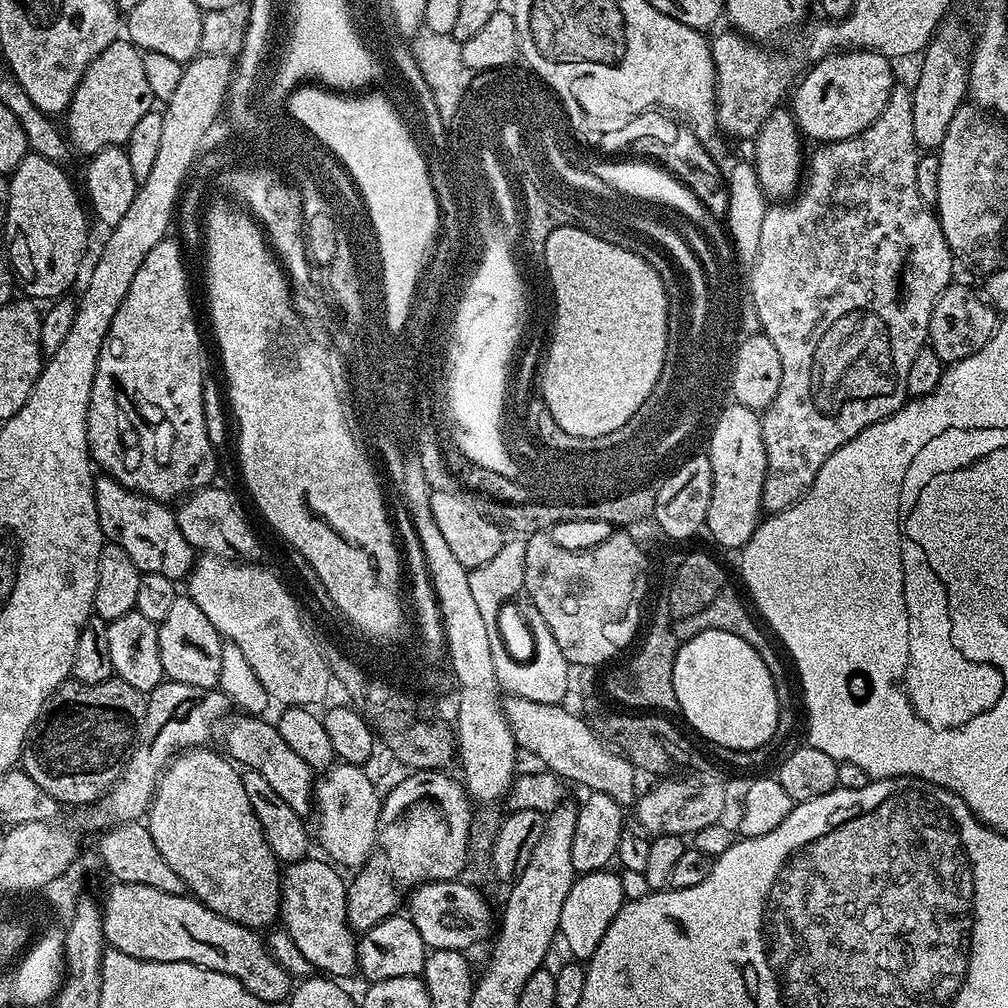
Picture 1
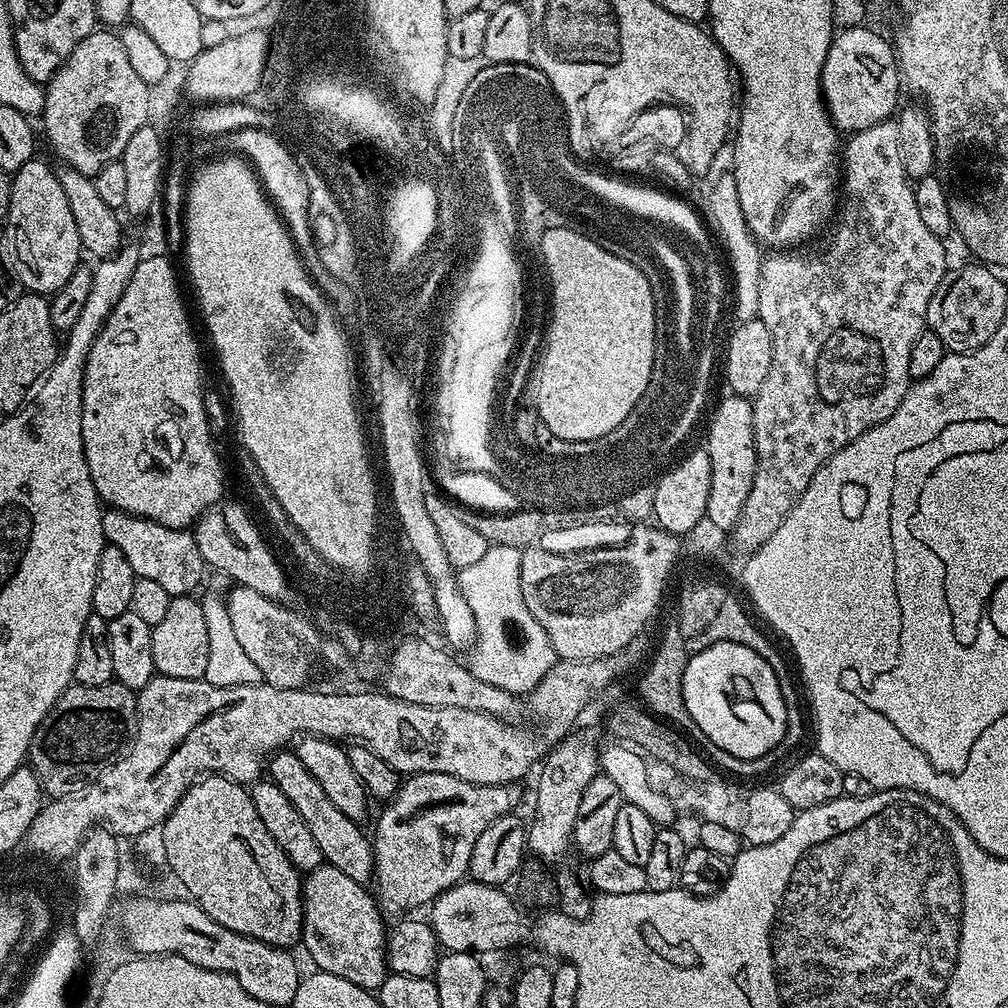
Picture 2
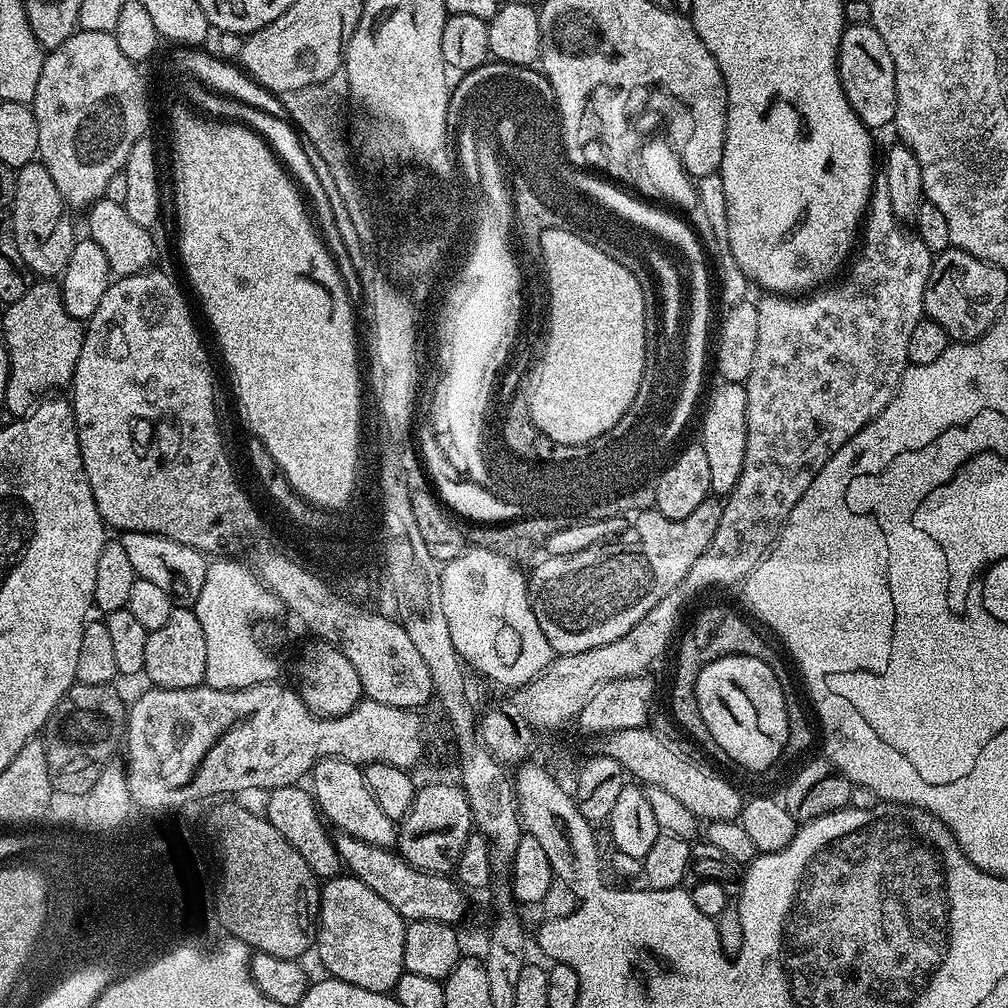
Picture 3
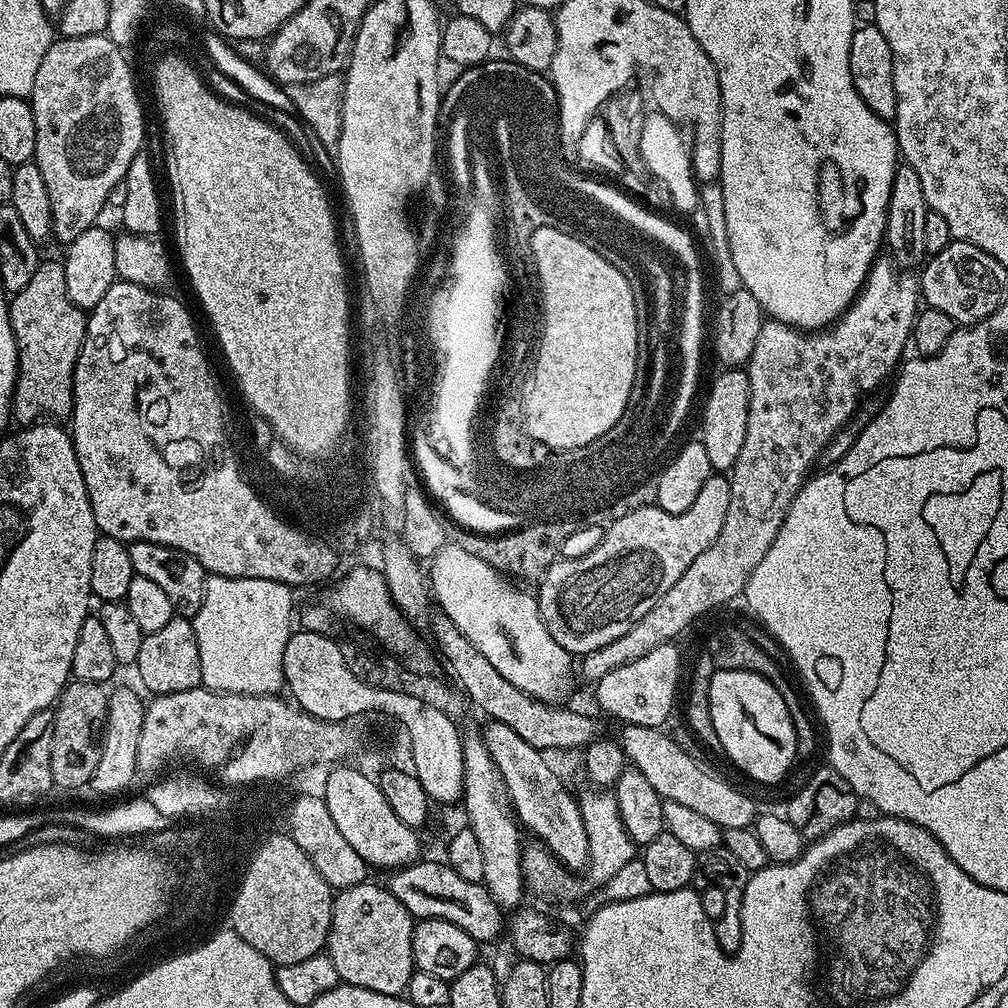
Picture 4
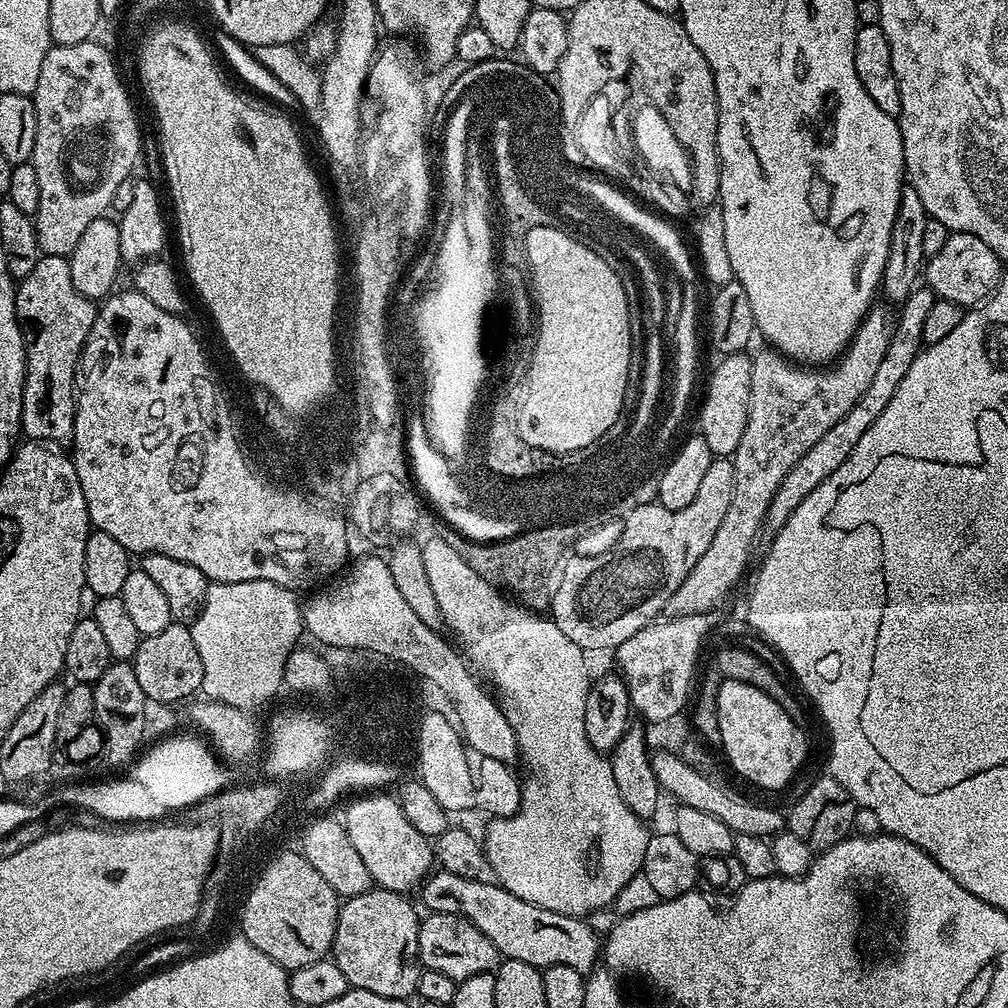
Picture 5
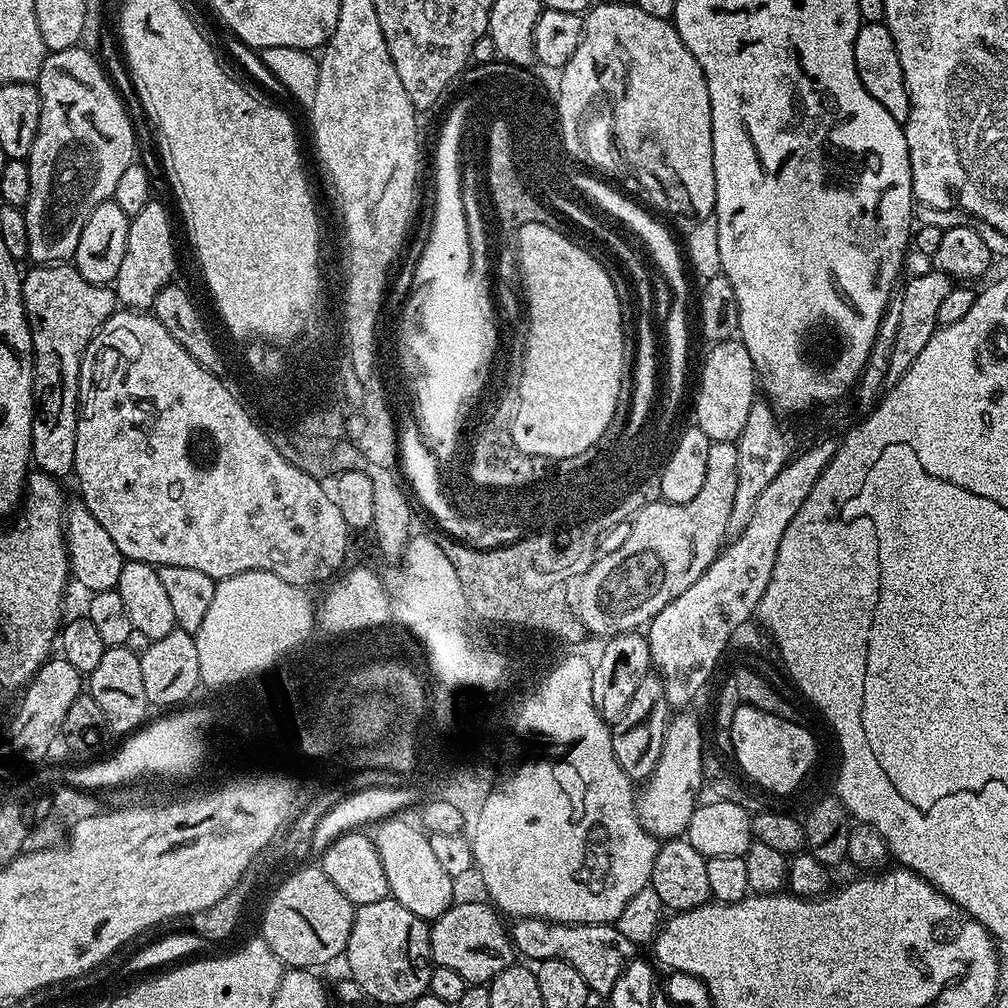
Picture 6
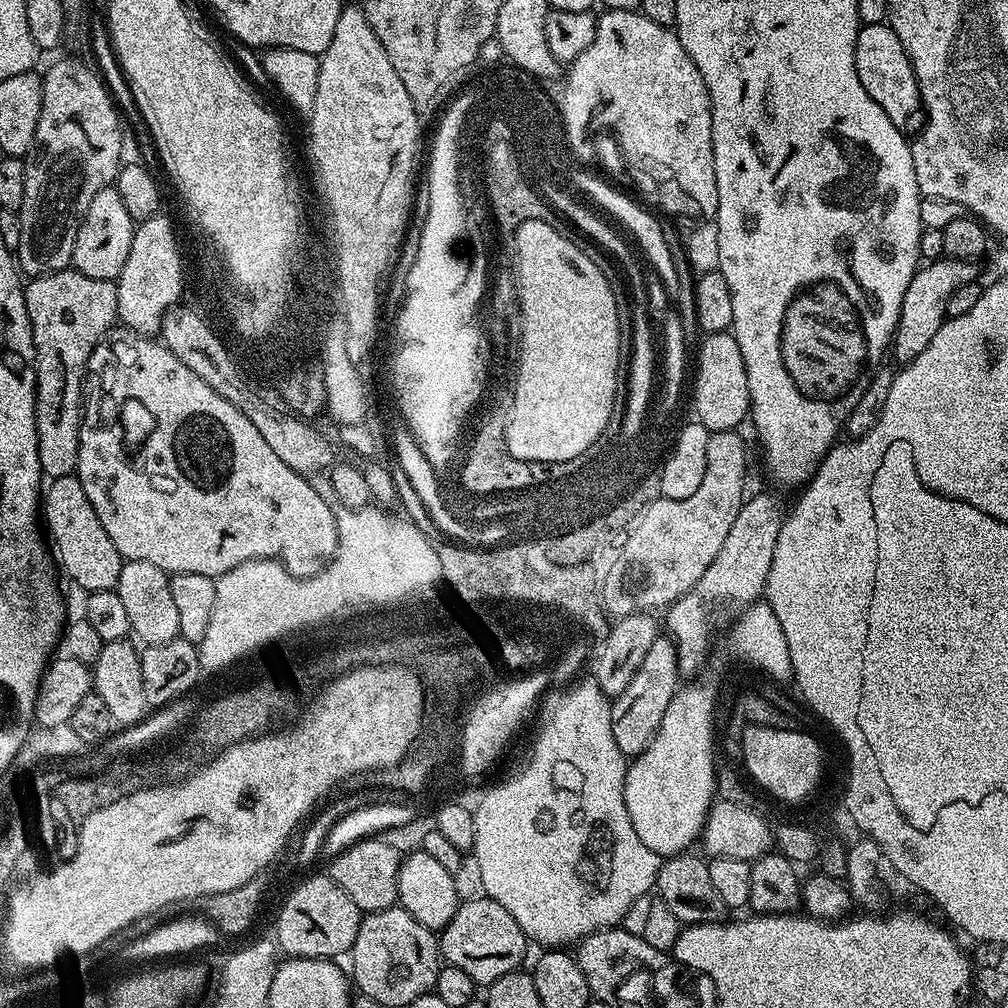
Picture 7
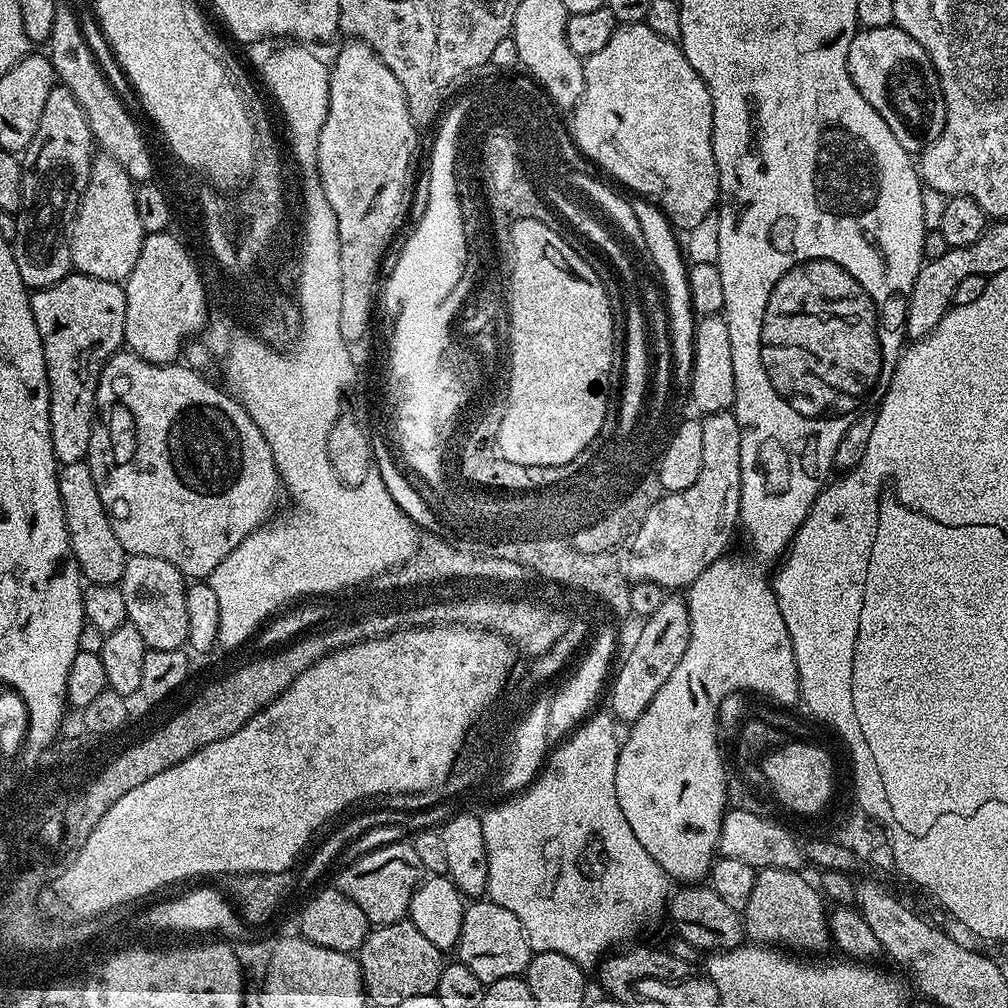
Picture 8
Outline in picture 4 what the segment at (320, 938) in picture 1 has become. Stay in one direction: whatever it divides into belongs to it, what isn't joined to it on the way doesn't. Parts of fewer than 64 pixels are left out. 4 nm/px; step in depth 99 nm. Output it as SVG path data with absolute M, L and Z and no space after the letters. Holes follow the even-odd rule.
M373 882L339 889L332 901L332 921L326 954L334 962L341 981L378 994L403 997L414 971L412 930L414 917L390 894Z

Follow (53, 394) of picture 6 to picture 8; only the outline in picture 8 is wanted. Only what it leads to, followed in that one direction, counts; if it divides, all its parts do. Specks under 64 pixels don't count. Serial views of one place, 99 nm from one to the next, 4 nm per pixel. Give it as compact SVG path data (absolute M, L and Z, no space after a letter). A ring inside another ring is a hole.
M73 270L50 286L35 289L30 299L48 367L50 442L54 446L57 465L73 464L84 460L88 454L100 371L124 344L124 286L114 280L90 278Z

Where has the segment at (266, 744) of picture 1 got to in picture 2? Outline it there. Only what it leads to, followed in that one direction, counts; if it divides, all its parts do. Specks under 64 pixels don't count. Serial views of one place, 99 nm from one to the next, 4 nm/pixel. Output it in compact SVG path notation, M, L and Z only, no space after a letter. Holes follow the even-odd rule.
M292 750L273 752L266 760L266 776L274 786L278 786L278 790L282 790L282 794L286 794L286 798L290 798L290 806L302 814L302 822L306 822L314 842L318 842L318 850L322 850L324 863L342 870L346 878L354 878L354 882L367 885L373 879L376 867L369 833L367 836L357 821L346 818L346 814L342 814L342 810L330 802L318 778L306 770L302 758L298 758Z

